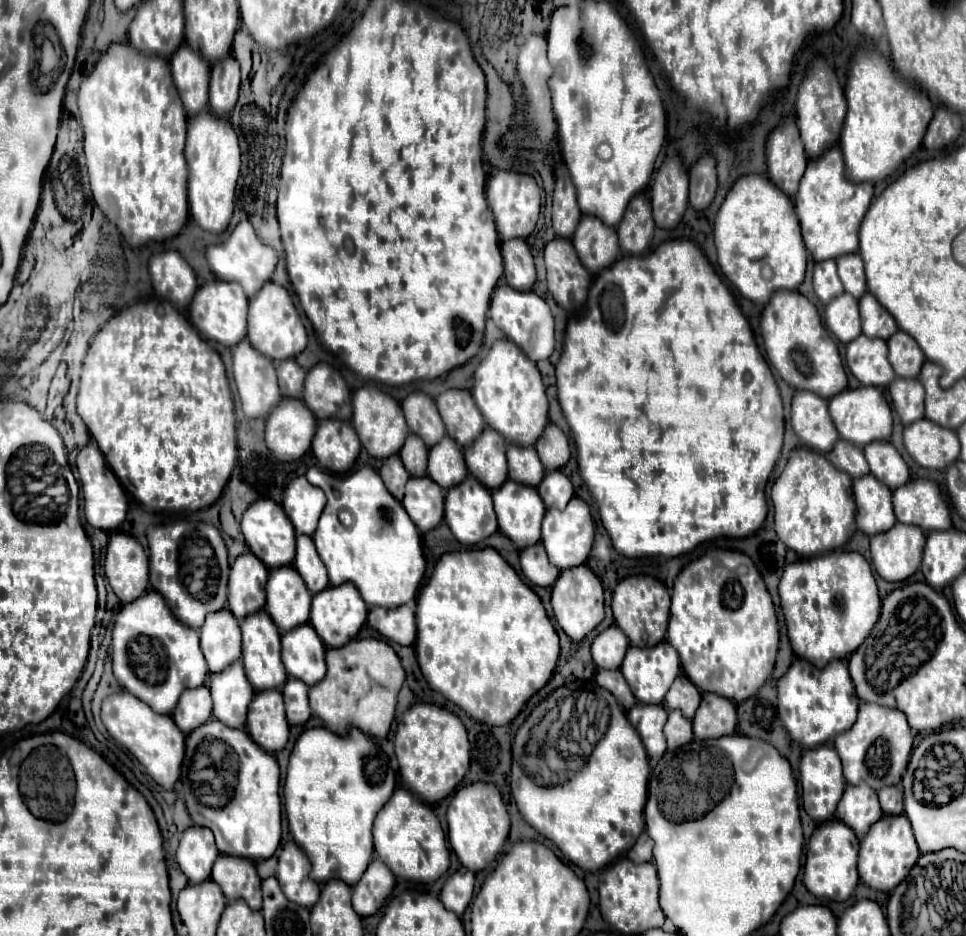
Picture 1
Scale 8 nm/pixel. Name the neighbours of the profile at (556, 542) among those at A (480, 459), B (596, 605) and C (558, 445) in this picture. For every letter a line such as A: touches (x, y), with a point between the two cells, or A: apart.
A: apart
B: touches (572, 567)
C: apart

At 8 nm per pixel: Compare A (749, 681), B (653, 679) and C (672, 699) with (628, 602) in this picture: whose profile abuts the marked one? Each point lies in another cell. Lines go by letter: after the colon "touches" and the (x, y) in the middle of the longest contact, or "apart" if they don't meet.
A: touches (669, 614)
B: touches (648, 646)
C: apart

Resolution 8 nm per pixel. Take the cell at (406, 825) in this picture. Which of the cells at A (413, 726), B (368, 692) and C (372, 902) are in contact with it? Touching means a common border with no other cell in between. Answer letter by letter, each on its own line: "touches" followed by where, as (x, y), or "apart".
A: touches (416, 796)
B: apart
C: touches (386, 865)

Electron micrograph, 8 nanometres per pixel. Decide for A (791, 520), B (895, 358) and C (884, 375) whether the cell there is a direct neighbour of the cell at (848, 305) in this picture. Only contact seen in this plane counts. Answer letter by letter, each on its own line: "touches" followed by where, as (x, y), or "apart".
A: apart
B: apart
C: touches (853, 338)

